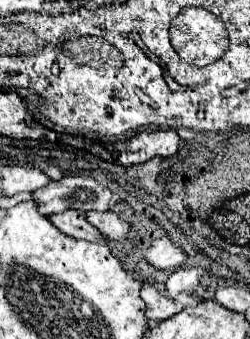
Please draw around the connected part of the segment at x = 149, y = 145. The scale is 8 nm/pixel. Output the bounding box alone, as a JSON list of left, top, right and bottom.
[115,130,183,166]

